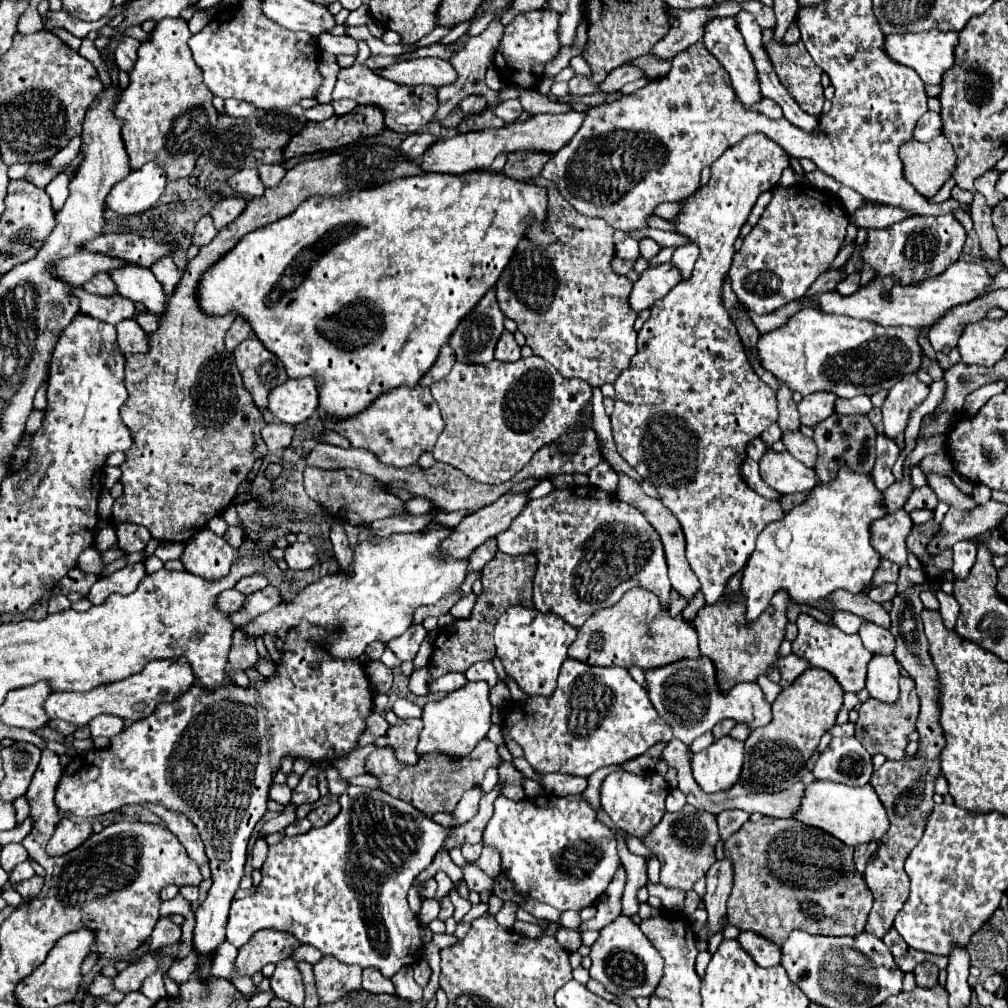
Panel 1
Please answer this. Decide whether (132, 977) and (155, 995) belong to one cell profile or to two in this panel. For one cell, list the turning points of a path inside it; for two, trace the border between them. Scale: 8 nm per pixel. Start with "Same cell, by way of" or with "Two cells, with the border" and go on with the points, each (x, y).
Two cells, with the border (139, 991), (142, 983), (158, 970), (160, 962)

